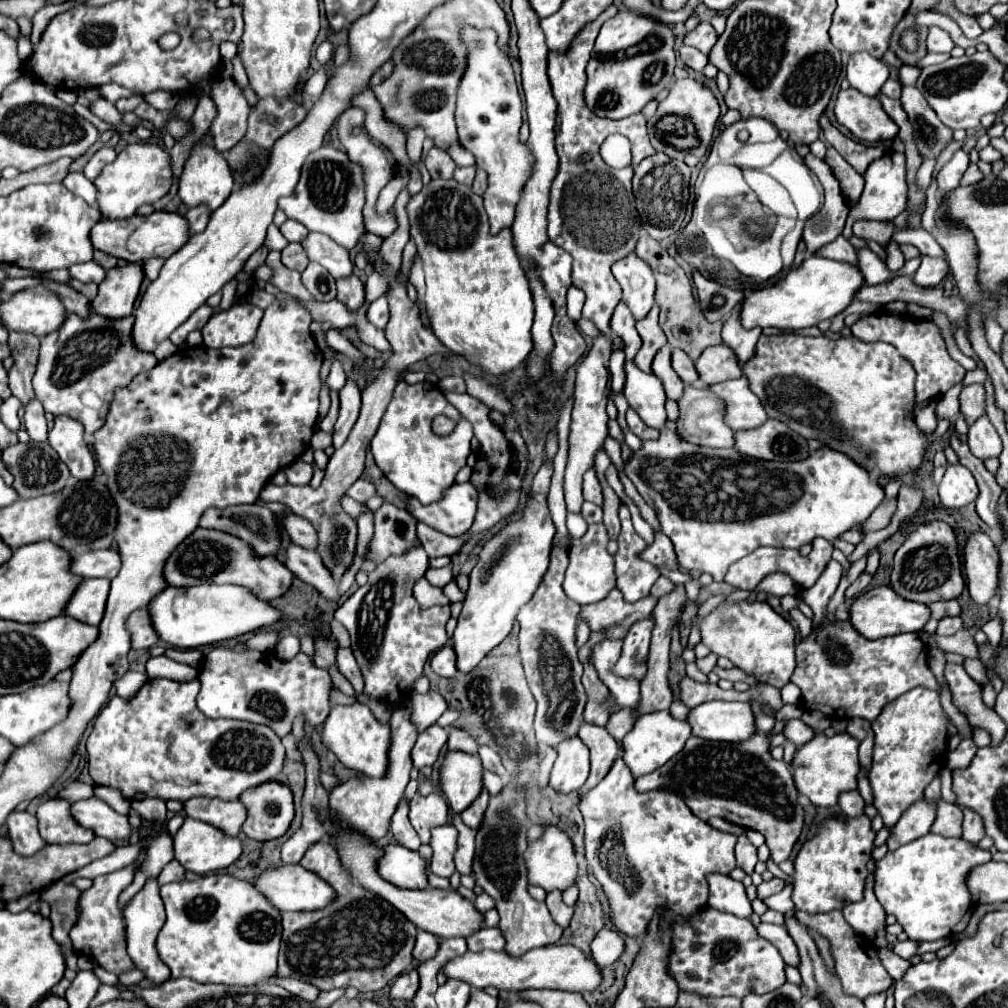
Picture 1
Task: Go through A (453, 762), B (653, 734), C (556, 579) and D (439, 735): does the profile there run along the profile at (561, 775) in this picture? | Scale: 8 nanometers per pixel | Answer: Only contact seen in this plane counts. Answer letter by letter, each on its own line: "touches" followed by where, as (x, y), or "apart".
A: apart
B: apart
C: touches (565, 739)
D: apart

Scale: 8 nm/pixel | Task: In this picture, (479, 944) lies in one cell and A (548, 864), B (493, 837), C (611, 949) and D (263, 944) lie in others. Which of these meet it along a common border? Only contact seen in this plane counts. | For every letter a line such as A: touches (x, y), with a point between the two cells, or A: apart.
A: apart
B: touches (502, 936)
C: apart
D: apart

